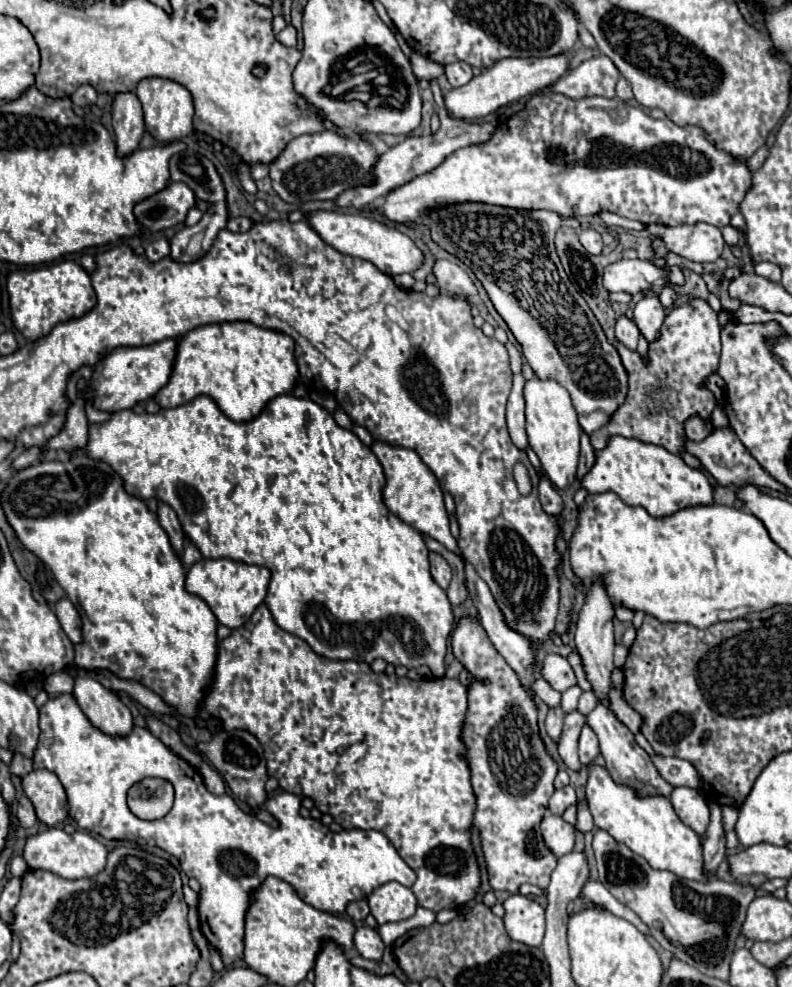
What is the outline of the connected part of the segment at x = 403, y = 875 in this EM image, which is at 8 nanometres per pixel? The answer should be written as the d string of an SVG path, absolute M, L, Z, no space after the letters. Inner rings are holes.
M59 695L55 699L49 699L43 707L39 707L39 729L41 729L41 741L35 749L33 767L49 769L59 777L61 785L67 791L69 815L71 819L75 819L75 823L81 829L97 833L103 839L117 839L117 841L145 839L149 843L153 841L157 847L161 847L163 851L179 859L181 871L187 877L195 877L199 881L201 931L207 937L207 941L221 953L225 965L231 965L243 957L247 905L251 901L253 891L269 875L287 881L305 903L327 913L345 913L347 903L367 897L375 887L387 881L397 881L405 887L411 887L415 883L413 869L399 857L399 853L383 833L363 831L363 829L333 833L321 821L315 821L311 817L309 819L301 817L299 815L301 797L293 793L279 793L265 803L265 809L281 823L275 829L259 821L257 817L243 813L227 793L223 795L209 793L199 769L189 765L185 759L177 757L167 745L163 745L157 737L153 737L149 729L135 725L129 735L105 735L85 717L85 713L75 703L73 695ZM145 777L165 779L175 789L175 801L171 811L165 817L155 821L143 821L135 817L127 807L127 789L131 789L135 783L143 781Z

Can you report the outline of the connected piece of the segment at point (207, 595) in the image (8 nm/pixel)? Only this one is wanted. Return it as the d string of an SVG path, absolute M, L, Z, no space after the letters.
M201 559L197 565L191 565L185 577L185 589L197 597L201 597L217 621L229 629L237 629L245 625L251 613L263 603L267 585L269 585L269 569L259 565L247 565L233 559Z

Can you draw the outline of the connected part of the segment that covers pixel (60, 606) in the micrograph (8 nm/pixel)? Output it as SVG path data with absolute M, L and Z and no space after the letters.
M65 597L65 599L61 599L61 601L55 605L55 613L57 613L57 619L61 621L61 627L65 629L67 637L69 637L73 643L83 643L81 617L79 617L79 611L75 609L75 605Z

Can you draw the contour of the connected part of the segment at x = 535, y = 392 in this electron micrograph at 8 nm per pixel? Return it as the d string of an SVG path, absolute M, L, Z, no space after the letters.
M531 379L525 383L525 417L527 417L527 435L529 445L541 459L541 465L551 479L553 485L565 489L573 483L577 473L577 459L579 459L579 435L581 425L577 421L575 407L565 387L561 387L553 379Z

